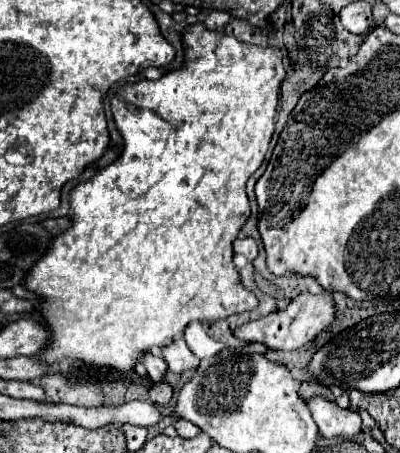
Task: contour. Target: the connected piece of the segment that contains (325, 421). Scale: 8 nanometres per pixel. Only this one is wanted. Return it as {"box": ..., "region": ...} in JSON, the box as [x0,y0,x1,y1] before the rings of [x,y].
{"box":[308,395,362,437],"region":[[[322,395],[308,399],[308,409],[320,429],[322,437],[354,437],[362,429],[362,419],[358,411],[342,409],[334,401],[328,401]]]}

